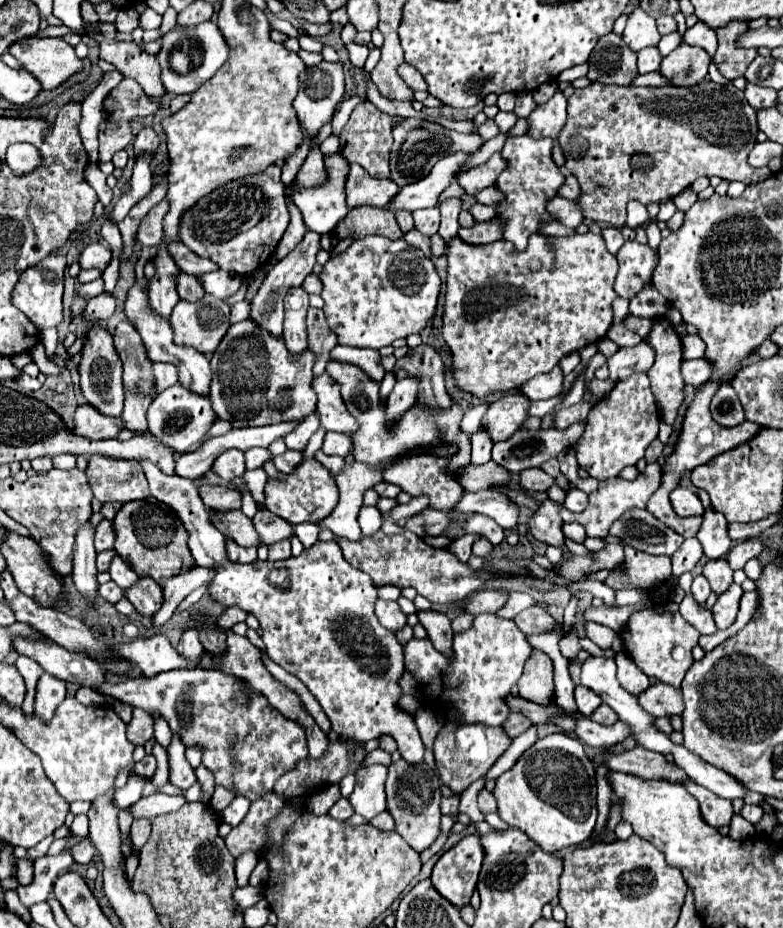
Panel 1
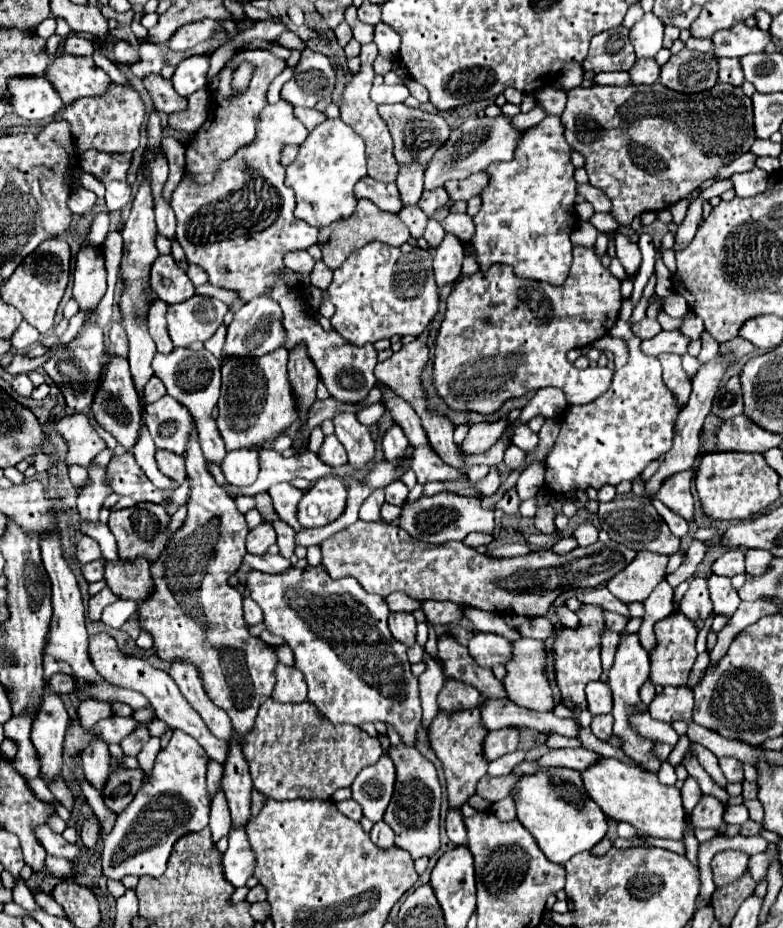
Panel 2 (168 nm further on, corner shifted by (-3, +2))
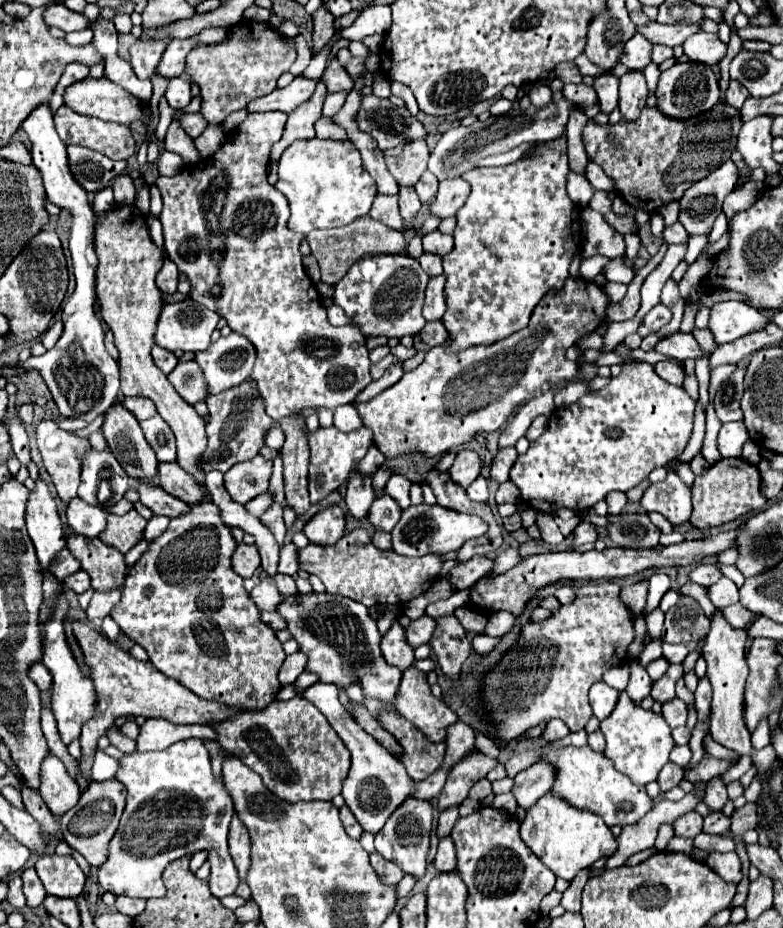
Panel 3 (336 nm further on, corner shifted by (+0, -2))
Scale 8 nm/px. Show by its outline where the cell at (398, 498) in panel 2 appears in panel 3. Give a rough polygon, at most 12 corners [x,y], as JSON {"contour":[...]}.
{"contour":[[377,497],[369,509],[375,529],[391,531],[401,519],[393,497]]}

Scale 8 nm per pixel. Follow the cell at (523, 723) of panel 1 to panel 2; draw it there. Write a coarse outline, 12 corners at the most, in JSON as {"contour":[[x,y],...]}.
{"contour":[[518,729],[490,731],[482,755],[490,763],[518,747]]}

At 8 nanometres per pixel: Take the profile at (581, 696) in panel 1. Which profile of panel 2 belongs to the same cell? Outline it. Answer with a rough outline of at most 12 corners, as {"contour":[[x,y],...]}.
{"contour":[[602,681],[586,687],[588,711],[604,715],[612,711],[612,691]]}

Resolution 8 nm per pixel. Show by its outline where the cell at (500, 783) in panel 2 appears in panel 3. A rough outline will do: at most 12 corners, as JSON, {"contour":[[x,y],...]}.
{"contour":[[479,779],[469,797],[483,801],[493,793],[489,779]]}

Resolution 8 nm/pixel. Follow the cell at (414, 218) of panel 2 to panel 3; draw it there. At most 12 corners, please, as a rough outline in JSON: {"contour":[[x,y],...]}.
{"contour":[[399,189],[399,213],[409,225],[421,209],[415,189]]}

